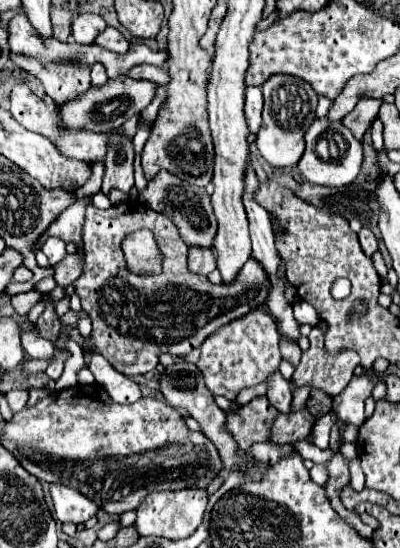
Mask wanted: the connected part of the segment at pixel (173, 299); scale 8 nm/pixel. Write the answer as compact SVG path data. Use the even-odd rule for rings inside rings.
M127 200L127 202L121 202L107 210L87 206L87 216L85 216L81 238L83 238L83 252L85 252L85 272L73 286L75 286L75 294L81 298L83 310L89 314L89 318L93 322L91 336L85 338L83 350L87 354L95 354L95 352L101 354L103 358L109 360L109 364L117 372L121 372L125 376L137 376L137 374L147 374L147 372L155 370L155 366L159 362L157 356L161 352L169 352L171 356L189 354L189 350L201 346L205 342L205 338L209 338L209 334L217 332L219 328L223 328L225 324L229 324L237 318L247 316L251 310L265 306L267 296L271 292L269 276L267 276L265 268L261 266L261 262L257 262L255 258L249 258L249 262L243 266L241 274L237 276L237 282L233 282L233 284L215 286L207 280L207 276L191 272L187 266L187 246L181 240L181 236L177 234L177 228L173 226L173 222L169 218L165 218L163 214L149 210L139 200ZM141 228L149 228L153 232L159 252L163 254L161 274L143 276L143 274L133 274L127 268L121 244L129 232L135 232Z

